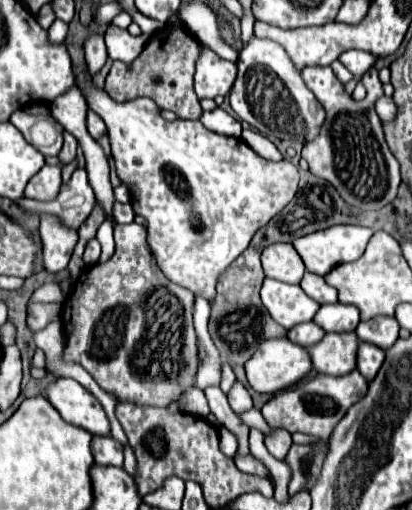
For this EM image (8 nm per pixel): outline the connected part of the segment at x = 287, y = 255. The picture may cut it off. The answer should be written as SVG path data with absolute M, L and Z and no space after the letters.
M273 243L261 255L265 277L283 283L301 283L305 265L291 243Z

